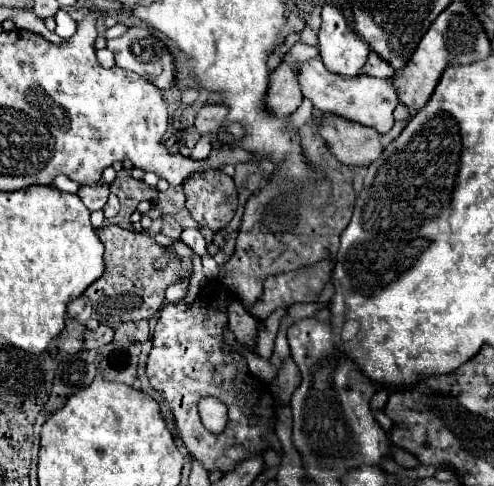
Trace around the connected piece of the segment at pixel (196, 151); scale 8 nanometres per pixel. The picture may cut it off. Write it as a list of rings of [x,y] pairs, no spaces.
[[[199,138],[199,142],[195,144],[195,148],[191,150],[189,158],[193,158],[193,160],[203,160],[209,152],[211,152],[211,142],[209,142],[209,138]]]

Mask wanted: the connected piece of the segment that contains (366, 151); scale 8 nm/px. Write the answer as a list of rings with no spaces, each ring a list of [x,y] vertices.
[[[325,114],[323,122],[325,124],[321,126],[319,134],[325,138],[331,154],[339,162],[355,168],[367,168],[381,156],[383,146],[379,142],[377,130],[329,114]]]

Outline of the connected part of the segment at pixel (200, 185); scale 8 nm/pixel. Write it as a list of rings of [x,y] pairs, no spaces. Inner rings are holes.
[[[207,170],[183,182],[187,210],[199,226],[211,230],[225,228],[237,210],[237,190],[233,178],[223,170]]]

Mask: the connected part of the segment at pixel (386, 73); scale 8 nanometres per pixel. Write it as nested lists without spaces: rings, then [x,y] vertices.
[[[371,52],[369,60],[365,62],[365,66],[361,70],[361,74],[365,74],[365,76],[377,76],[377,78],[393,78],[395,72],[393,72],[393,68],[385,60],[381,60],[375,52]]]

